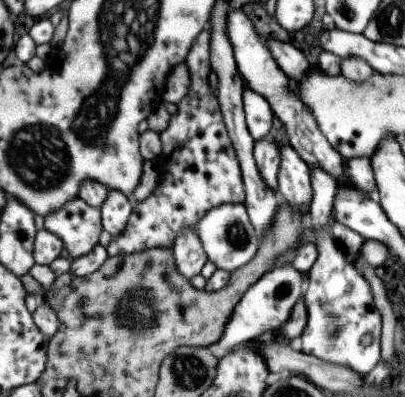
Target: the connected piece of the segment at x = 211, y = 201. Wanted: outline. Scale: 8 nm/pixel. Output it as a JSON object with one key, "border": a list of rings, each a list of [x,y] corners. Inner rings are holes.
{"border":[[[209,27],[198,36],[186,63],[191,69],[193,87],[178,103],[178,110],[173,114],[166,131],[159,134],[162,141],[162,152],[158,160],[161,171],[160,184],[152,195],[135,205],[126,229],[116,237],[112,236],[107,246],[110,256],[137,253],[153,247],[173,248],[184,226],[192,226],[197,231],[198,222],[201,222],[210,210],[223,203],[241,204],[245,201],[244,177],[237,163],[232,140],[225,130],[217,92],[210,90],[208,84],[208,73],[212,71],[212,32]]]}

